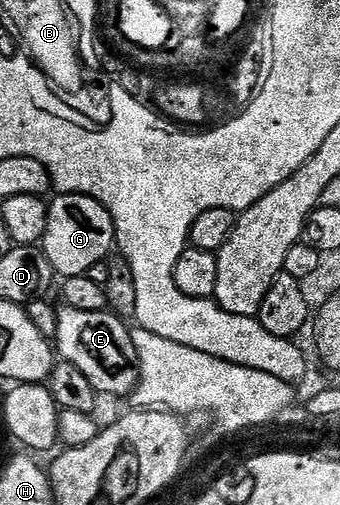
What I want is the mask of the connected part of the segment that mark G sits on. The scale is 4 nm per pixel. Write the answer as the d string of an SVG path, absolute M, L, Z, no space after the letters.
M58 194L55 202L49 203L50 211L48 212L48 228L44 228L44 236L41 240L42 251L48 256L52 264L55 275L59 279L89 274L92 264L100 264L111 257L110 249L115 249L114 225L112 216L104 204L97 202L92 196L83 194Z

